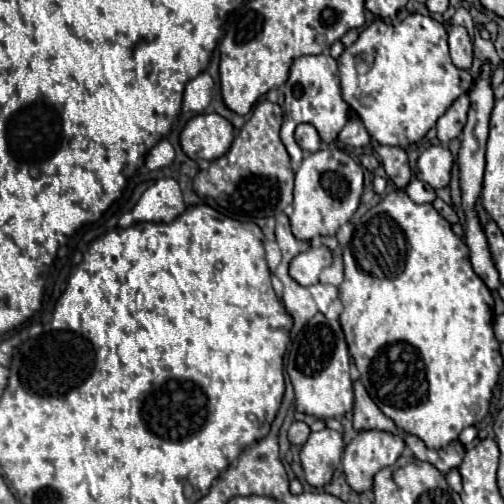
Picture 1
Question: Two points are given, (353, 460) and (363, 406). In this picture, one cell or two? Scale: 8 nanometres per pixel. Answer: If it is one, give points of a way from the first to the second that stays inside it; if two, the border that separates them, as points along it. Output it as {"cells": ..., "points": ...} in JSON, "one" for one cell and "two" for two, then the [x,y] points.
{"cells":"two","points":[[355,431],[376,429],[387,430],[388,432],[393,432],[394,434],[399,433]]}

